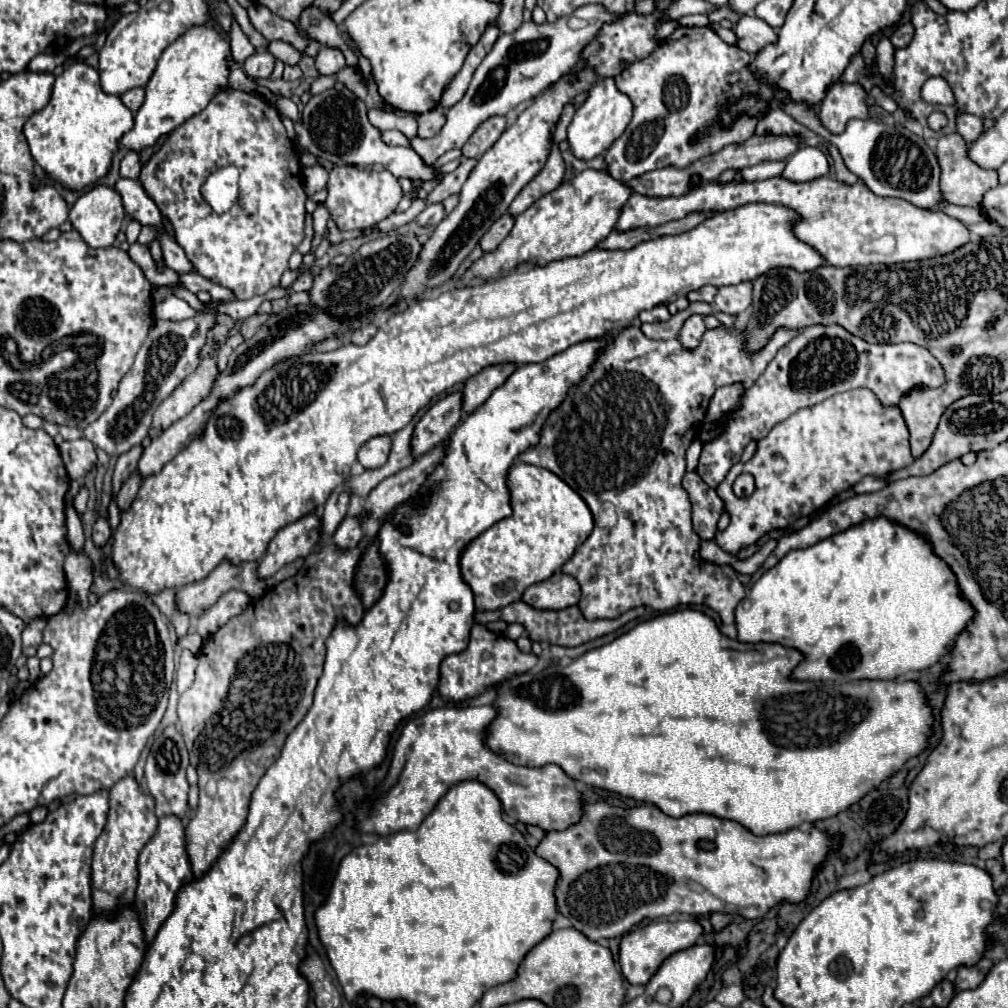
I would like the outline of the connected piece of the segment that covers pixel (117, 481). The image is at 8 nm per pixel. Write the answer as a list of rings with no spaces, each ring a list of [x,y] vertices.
[[[133,445],[127,453],[119,455],[115,473],[113,473],[113,493],[117,493],[121,487],[121,481],[125,481],[125,477],[129,477],[129,473],[133,473],[133,469],[137,469],[141,453],[143,453],[143,445]]]

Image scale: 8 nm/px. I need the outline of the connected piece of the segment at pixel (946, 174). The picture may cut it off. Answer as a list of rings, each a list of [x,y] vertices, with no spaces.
[[[957,133],[945,135],[939,139],[935,155],[941,165],[941,191],[943,197],[953,205],[967,205],[967,207],[981,207],[981,197],[985,191],[997,185],[997,171],[989,171],[979,167],[975,161],[969,159],[969,145]]]

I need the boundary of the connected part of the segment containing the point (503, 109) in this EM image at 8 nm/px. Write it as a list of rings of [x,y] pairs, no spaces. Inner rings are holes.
[[[583,5],[573,13],[573,17],[585,19],[587,25],[583,29],[571,29],[569,17],[563,17],[557,23],[541,25],[529,21],[509,35],[501,33],[491,53],[475,69],[473,81],[463,99],[447,111],[447,121],[443,129],[431,139],[411,139],[413,149],[417,149],[417,153],[421,153],[425,161],[437,161],[445,151],[455,147],[461,149],[485,119],[493,115],[507,115],[511,109],[529,103],[533,97],[551,87],[561,75],[569,73],[579,61],[581,49],[595,37],[597,29],[605,21],[613,19],[609,13],[605,13],[605,9],[601,9],[601,5]],[[513,61],[519,61],[519,65],[515,65]]]

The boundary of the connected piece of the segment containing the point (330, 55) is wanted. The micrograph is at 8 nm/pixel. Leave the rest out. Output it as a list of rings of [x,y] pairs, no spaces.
[[[323,47],[319,55],[315,57],[315,67],[321,75],[331,75],[337,73],[339,69],[345,67],[345,55],[337,47]]]

